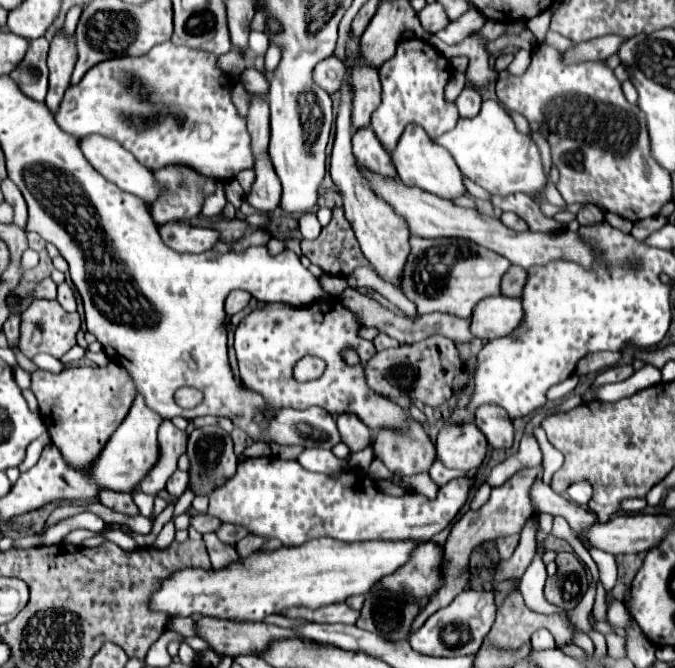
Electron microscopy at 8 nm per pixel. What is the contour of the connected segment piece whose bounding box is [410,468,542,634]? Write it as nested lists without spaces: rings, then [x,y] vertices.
[[[524,468],[520,472],[516,472],[508,482],[504,482],[500,488],[492,488],[492,496],[490,500],[480,508],[480,510],[468,510],[450,530],[450,536],[444,544],[444,568],[442,568],[442,576],[444,576],[444,584],[430,596],[430,600],[426,602],[426,606],[418,612],[418,616],[412,622],[412,630],[410,634],[414,634],[428,616],[432,616],[436,610],[448,606],[456,594],[462,592],[462,588],[466,588],[468,578],[470,578],[470,570],[468,570],[468,560],[472,550],[484,542],[490,540],[490,536],[506,536],[506,534],[518,534],[524,528],[524,522],[532,516],[532,506],[528,502],[528,492],[532,488],[532,482],[542,474],[540,468]]]

